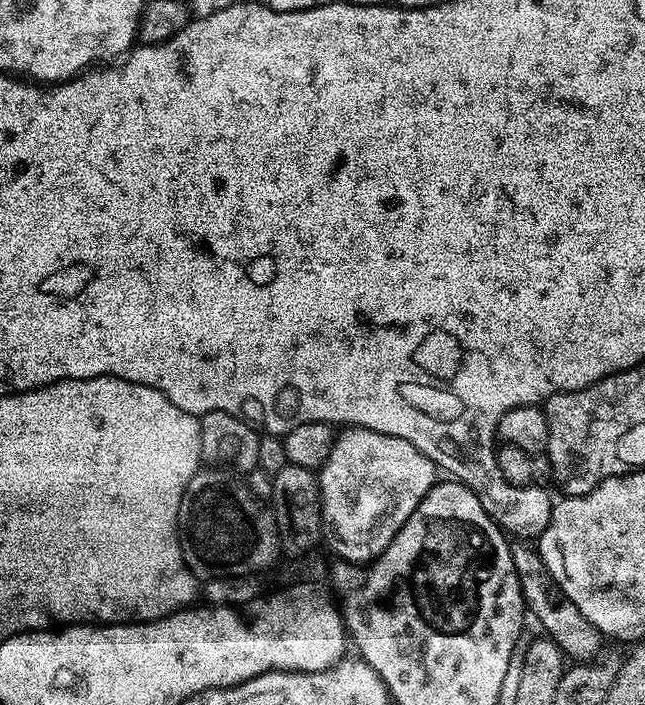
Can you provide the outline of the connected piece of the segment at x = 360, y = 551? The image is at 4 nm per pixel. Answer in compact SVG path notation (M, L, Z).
M348 426L337 435L330 458L318 469L318 479L327 531L340 539L347 563L367 566L384 553L398 530L402 530L406 518L418 510L418 502L438 482L438 469L406 438Z

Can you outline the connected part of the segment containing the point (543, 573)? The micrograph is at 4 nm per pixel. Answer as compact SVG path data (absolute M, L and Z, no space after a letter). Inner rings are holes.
M516 542L511 545L514 570L518 574L520 589L524 595L525 609L544 627L543 635L560 646L565 657L572 662L592 662L601 655L600 631L593 624L586 622L582 610L574 606L564 596L564 592L552 580L550 570L542 562L539 551L531 543ZM597 655L597 656L596 656Z

